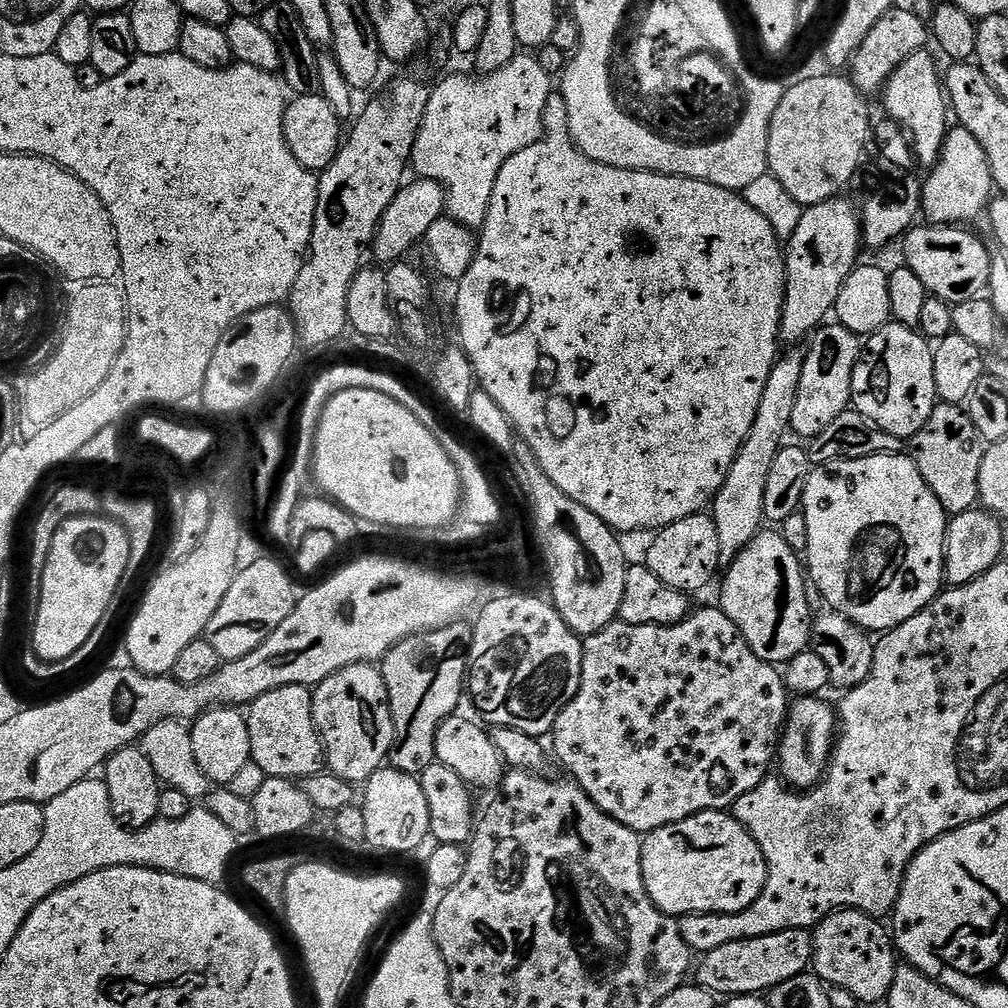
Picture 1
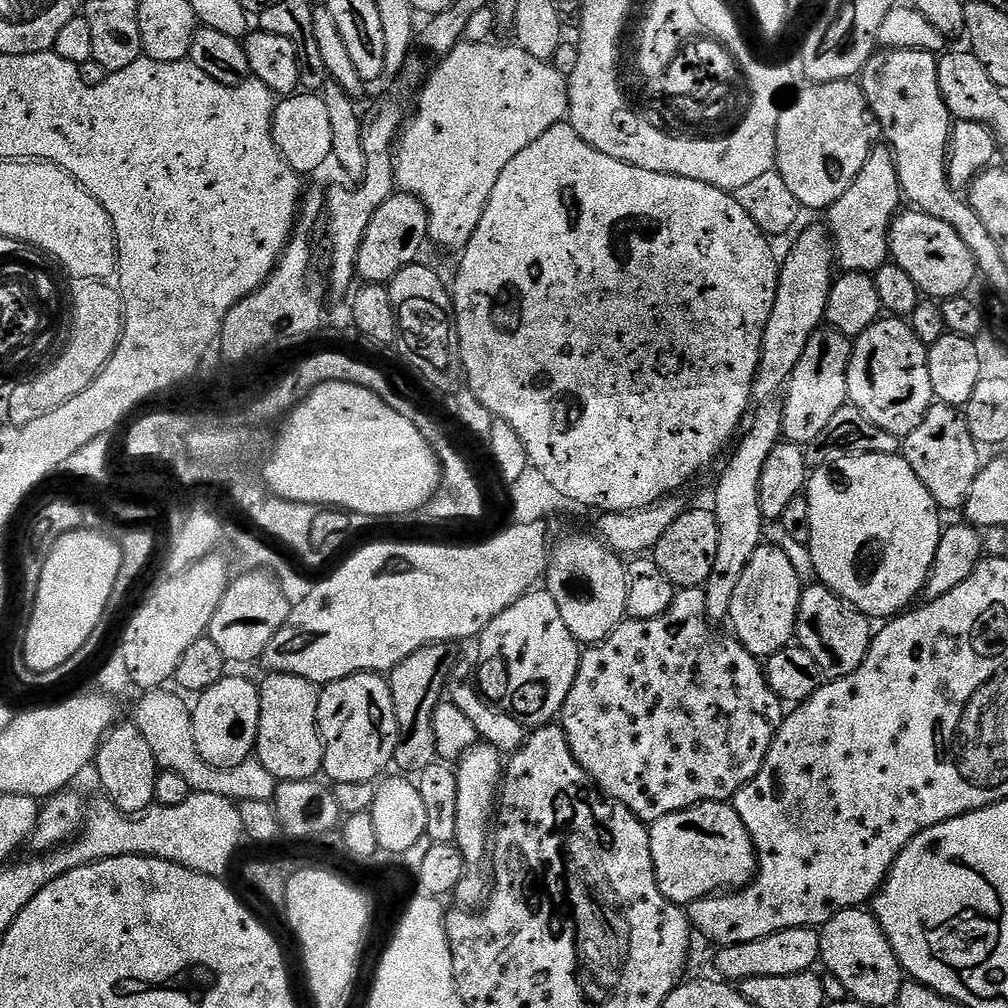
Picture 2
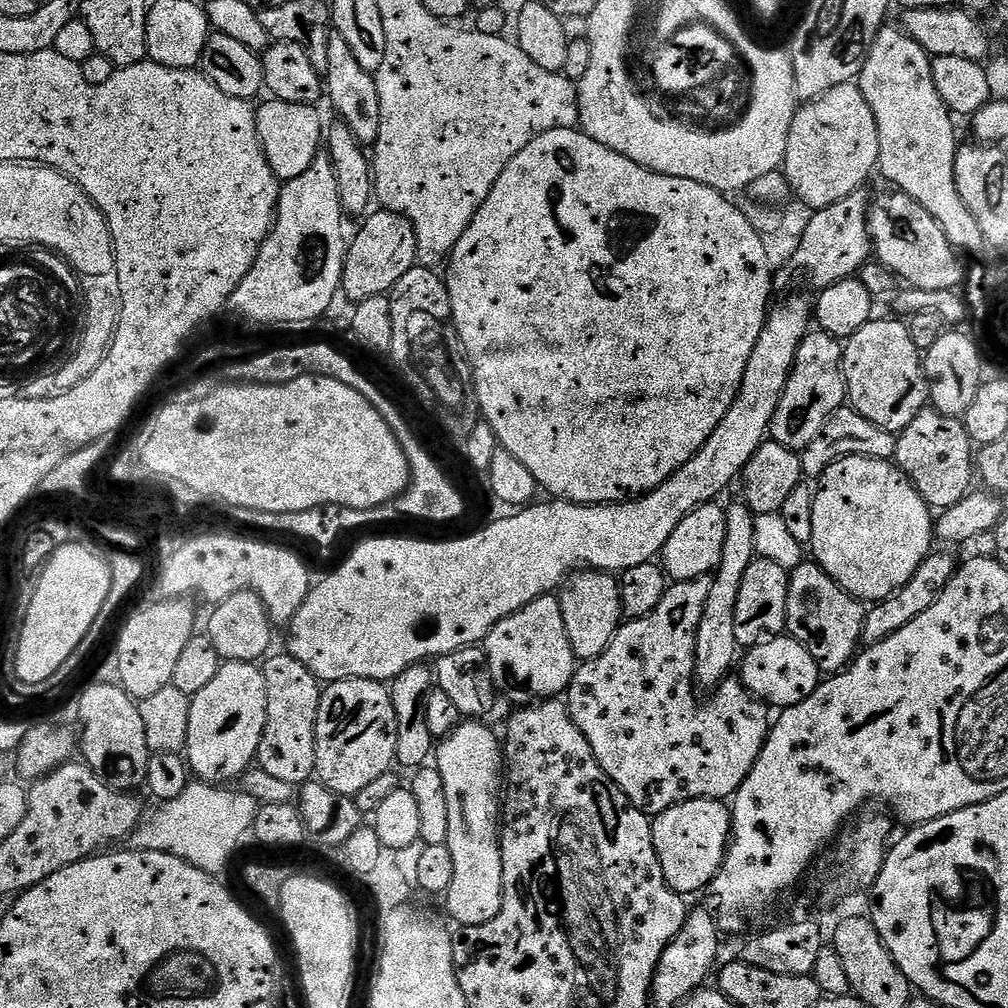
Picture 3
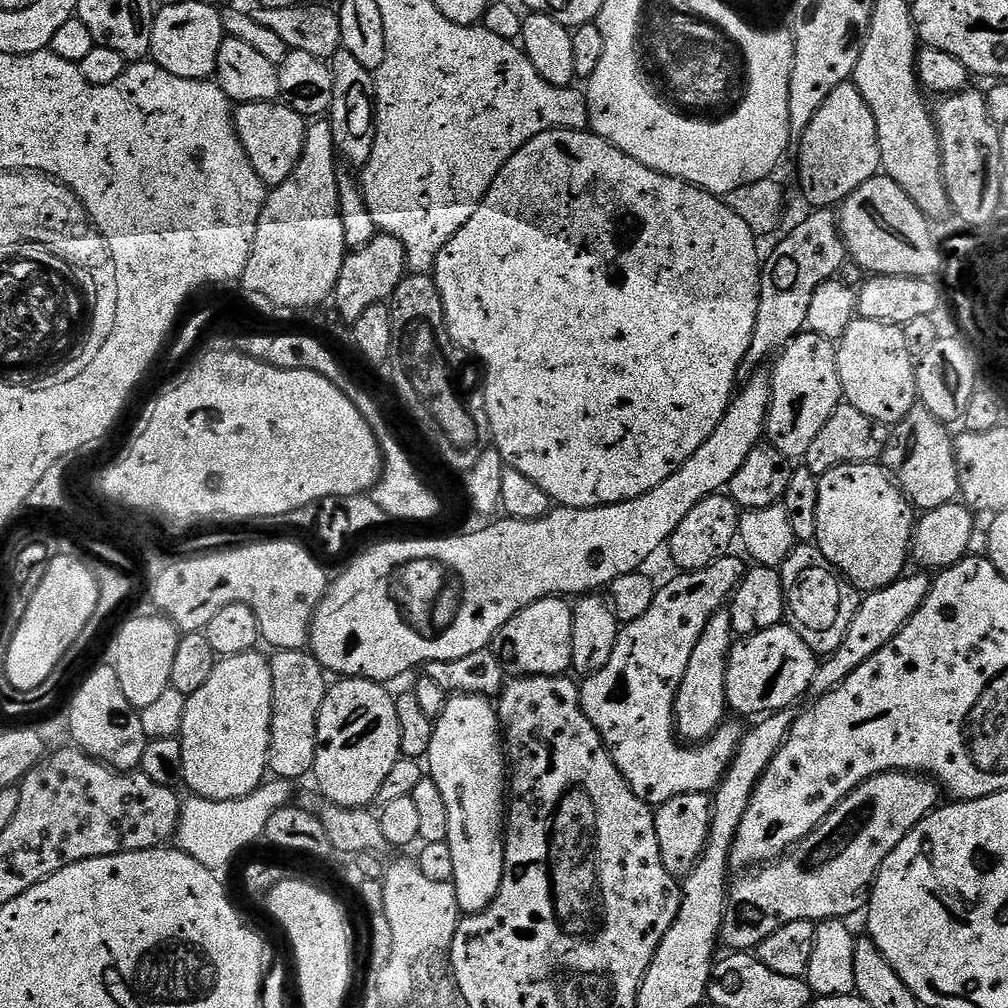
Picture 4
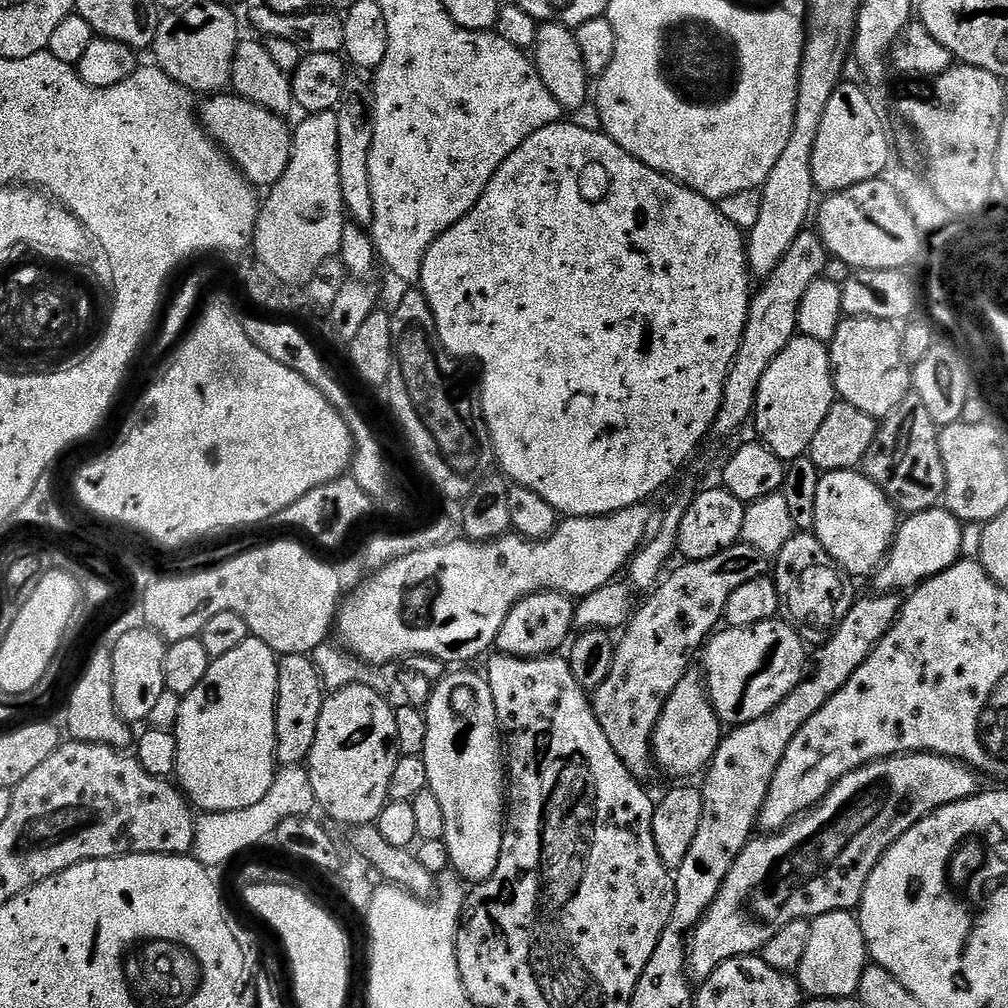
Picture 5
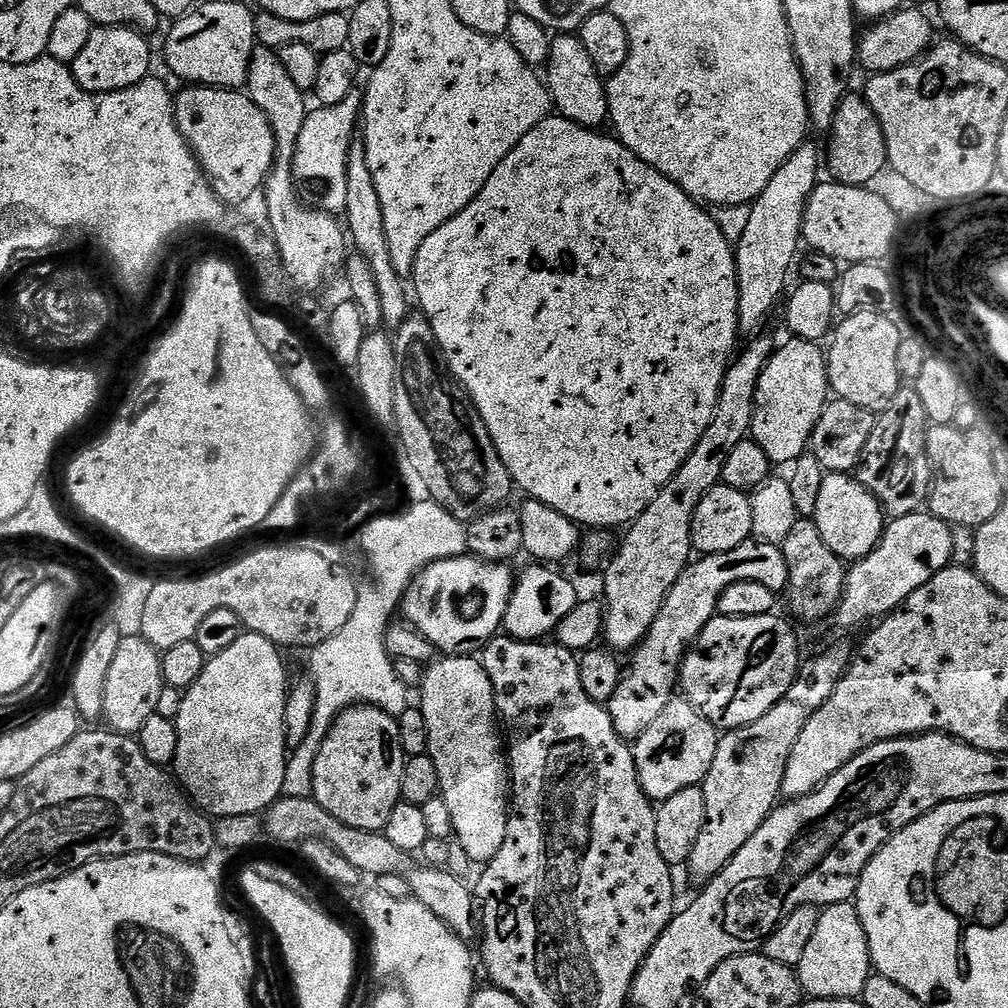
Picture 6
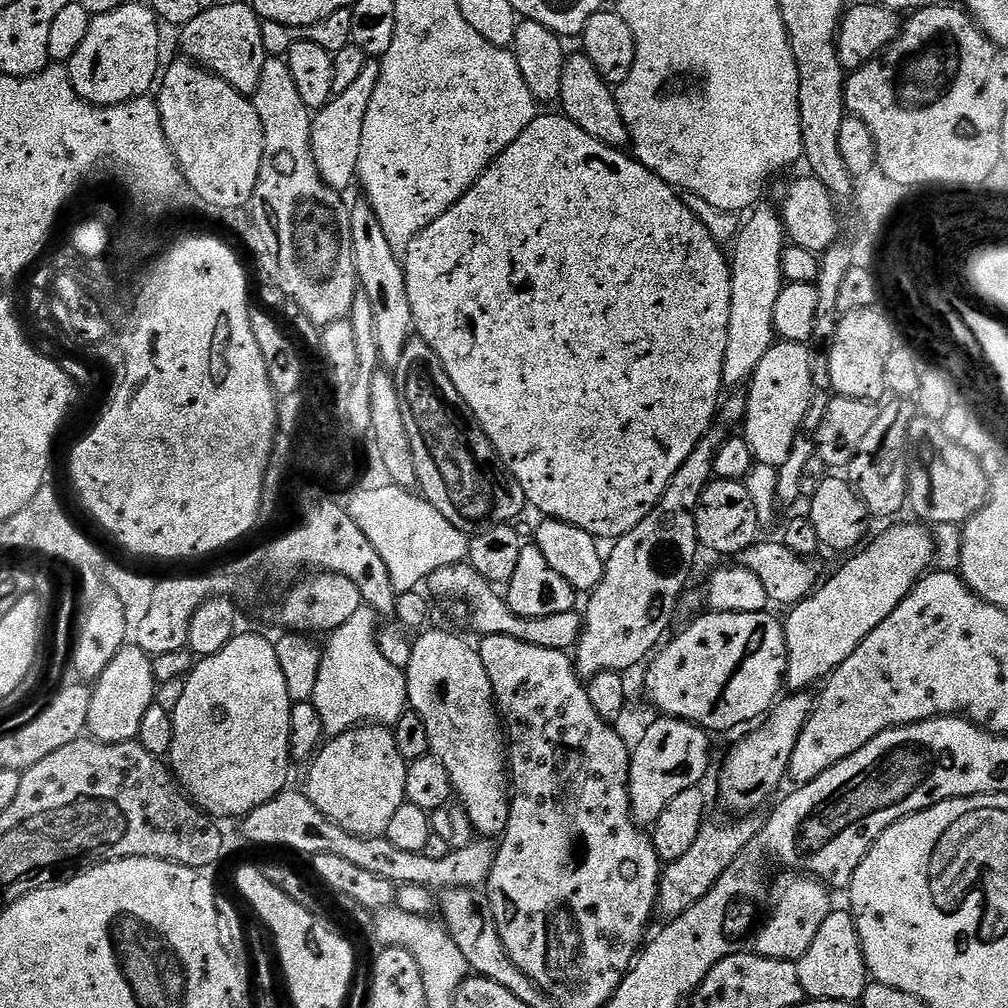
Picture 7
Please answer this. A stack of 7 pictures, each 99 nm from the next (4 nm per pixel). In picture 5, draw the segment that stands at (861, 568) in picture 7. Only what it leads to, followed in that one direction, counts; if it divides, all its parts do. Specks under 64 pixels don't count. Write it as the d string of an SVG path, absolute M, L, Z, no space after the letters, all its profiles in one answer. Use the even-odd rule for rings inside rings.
M927 508L925 512L911 513L905 520L908 521L905 524L903 521L897 527L892 547L889 548L883 564L874 573L877 593L892 594L900 590L896 588L911 590L932 576L942 574L942 570L961 559L962 521L954 514L950 514L947 508Z

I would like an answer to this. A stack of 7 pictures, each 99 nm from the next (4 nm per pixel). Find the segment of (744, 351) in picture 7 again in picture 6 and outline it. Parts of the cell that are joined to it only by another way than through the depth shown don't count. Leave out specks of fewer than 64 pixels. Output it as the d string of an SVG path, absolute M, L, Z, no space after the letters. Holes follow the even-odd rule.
M811 142L800 144L798 150L790 154L782 166L778 166L778 174L770 178L766 190L762 190L762 194L758 194L758 198L751 203L750 222L734 244L741 337L755 337L759 333L756 331L767 322L768 315L775 310L776 303L778 308L785 295L784 283L788 280L788 271L791 268L793 271L802 248L804 211L810 194L821 179L820 168L822 172L821 153L820 156L816 153Z

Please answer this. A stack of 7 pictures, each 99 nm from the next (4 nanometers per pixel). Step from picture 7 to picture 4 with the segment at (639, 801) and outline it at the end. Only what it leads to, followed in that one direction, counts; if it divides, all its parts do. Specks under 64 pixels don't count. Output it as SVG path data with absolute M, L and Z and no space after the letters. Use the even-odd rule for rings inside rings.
M728 610L716 612L706 622L706 630L698 638L698 646L694 646L694 654L690 654L690 662L686 665L686 674L682 674L682 686L678 686L674 714L676 715L676 734L681 741L695 746L709 740L725 723L730 709L726 698L726 670L728 655L732 653L734 633L732 631L732 613Z

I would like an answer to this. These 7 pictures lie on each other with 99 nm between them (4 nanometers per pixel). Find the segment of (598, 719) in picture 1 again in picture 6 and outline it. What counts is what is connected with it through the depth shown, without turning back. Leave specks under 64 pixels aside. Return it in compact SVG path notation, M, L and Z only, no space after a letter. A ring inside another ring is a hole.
M757 538L747 540L742 542L742 546L734 546L734 550L693 559L678 582L670 586L670 594L666 594L662 610L658 610L658 616L654 618L654 624L644 636L644 641L636 645L631 653L632 661L623 669L618 688L606 705L614 730L623 740L635 741L646 726L650 726L650 722L662 714L662 709L673 699L680 663L684 661L698 633L717 615L716 607L721 594L726 586L734 586L734 582L743 580L757 580L766 586L766 590L783 593L788 587L788 567L783 547Z

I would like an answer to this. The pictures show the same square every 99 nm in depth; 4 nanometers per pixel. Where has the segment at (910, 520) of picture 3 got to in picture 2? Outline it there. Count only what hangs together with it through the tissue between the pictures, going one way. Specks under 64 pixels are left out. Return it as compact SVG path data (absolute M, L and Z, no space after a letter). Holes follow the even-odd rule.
M858 454L823 464L809 475L806 497L810 516L807 546L813 555L819 583L825 584L834 594L870 618L895 617L913 603L911 600L920 591L925 591L938 554L942 510L934 502L930 490L922 486L918 474L910 470L910 462L906 462L903 455Z

